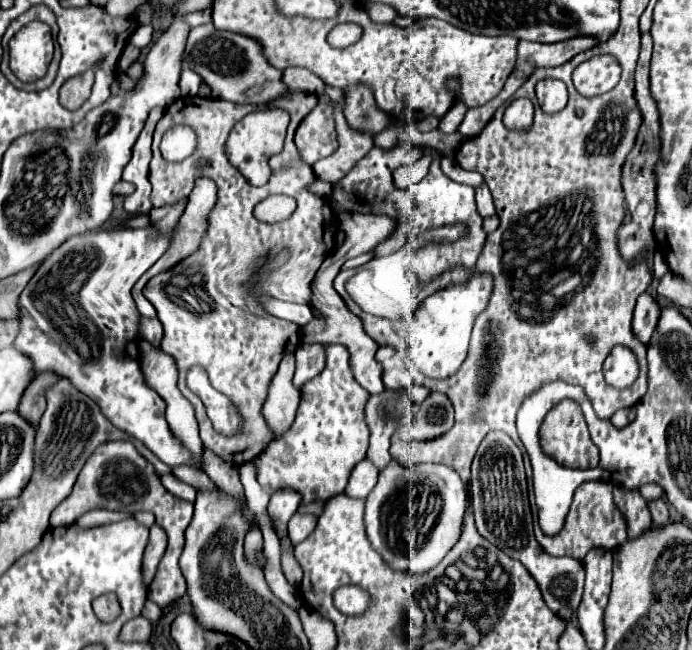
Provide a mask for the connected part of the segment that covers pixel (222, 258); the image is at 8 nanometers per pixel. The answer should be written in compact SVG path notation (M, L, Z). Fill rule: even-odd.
M288 91L288 99L276 99L276 103L266 103L270 107L286 109L290 113L290 125L284 149L272 155L272 159L268 159L272 175L262 187L248 185L248 181L228 163L228 157L224 155L224 145L230 129L246 113L256 111L256 105L238 105L198 95L180 97L166 109L164 117L158 121L154 131L154 157L150 161L148 179L152 183L152 203L156 207L172 205L180 199L186 199L192 193L198 177L210 177L218 187L216 209L212 209L208 215L208 229L200 241L200 249L196 249L196 253L192 253L186 259L194 265L194 273L158 273L146 283L144 297L158 311L158 319L164 327L160 347L178 363L178 387L184 393L184 397L194 405L196 421L200 425L200 439L210 441L210 449L228 463L242 465L242 459L234 459L236 453L250 447L250 459L254 459L272 441L272 431L268 431L268 425L264 423L262 415L264 395L268 395L268 383L272 381L272 375L276 375L282 357L290 351L294 353L300 345L300 327L296 323L268 315L268 311L262 309L260 303L246 293L246 287L240 281L246 281L250 271L258 271L266 275L264 279L258 279L258 285L264 291L264 295L282 301L310 303L310 283L322 261L336 247L332 223L338 221L338 217L322 197L306 189L316 179L316 175L312 167L300 159L300 153L294 145L296 127L314 109L316 103L318 97L306 91ZM174 125L188 125L196 131L198 137L196 151L180 163L168 163L158 153L158 141L162 139L164 131ZM202 157L210 159L210 167L196 169L194 163ZM276 193L296 199L298 207L292 213L292 217L284 223L274 225L256 221L252 209L262 199ZM284 249L290 253L288 261L282 267L268 271L268 263L272 261L272 257ZM192 365L202 365L210 375L212 387L216 387L220 393L224 393L238 405L240 415L246 419L246 435L224 437L212 429L204 403L186 385L186 373Z

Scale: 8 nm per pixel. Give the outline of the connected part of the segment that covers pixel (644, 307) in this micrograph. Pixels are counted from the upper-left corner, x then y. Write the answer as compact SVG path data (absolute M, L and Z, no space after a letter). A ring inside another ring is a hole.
M642 293L638 297L636 309L634 309L634 317L632 317L632 331L636 333L636 339L640 339L640 343L648 343L652 331L656 329L660 317L660 307L656 303L656 299L652 299L652 295Z

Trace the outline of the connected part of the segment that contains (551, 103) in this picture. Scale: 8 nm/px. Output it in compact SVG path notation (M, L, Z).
M542 79L536 83L536 97L544 113L556 113L566 107L568 91L566 85L558 79Z

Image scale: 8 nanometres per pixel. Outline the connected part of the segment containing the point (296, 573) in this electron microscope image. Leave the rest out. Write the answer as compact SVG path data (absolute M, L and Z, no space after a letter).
M292 553L282 555L282 573L290 581L290 585L300 585L302 581L302 567L298 565L296 557Z

